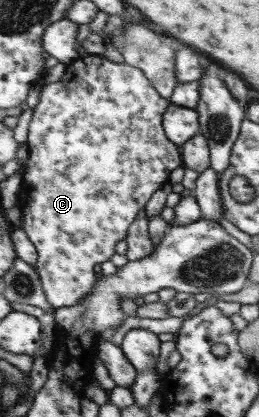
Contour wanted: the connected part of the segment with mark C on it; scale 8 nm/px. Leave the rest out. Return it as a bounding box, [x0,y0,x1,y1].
[18,55,184,310]

